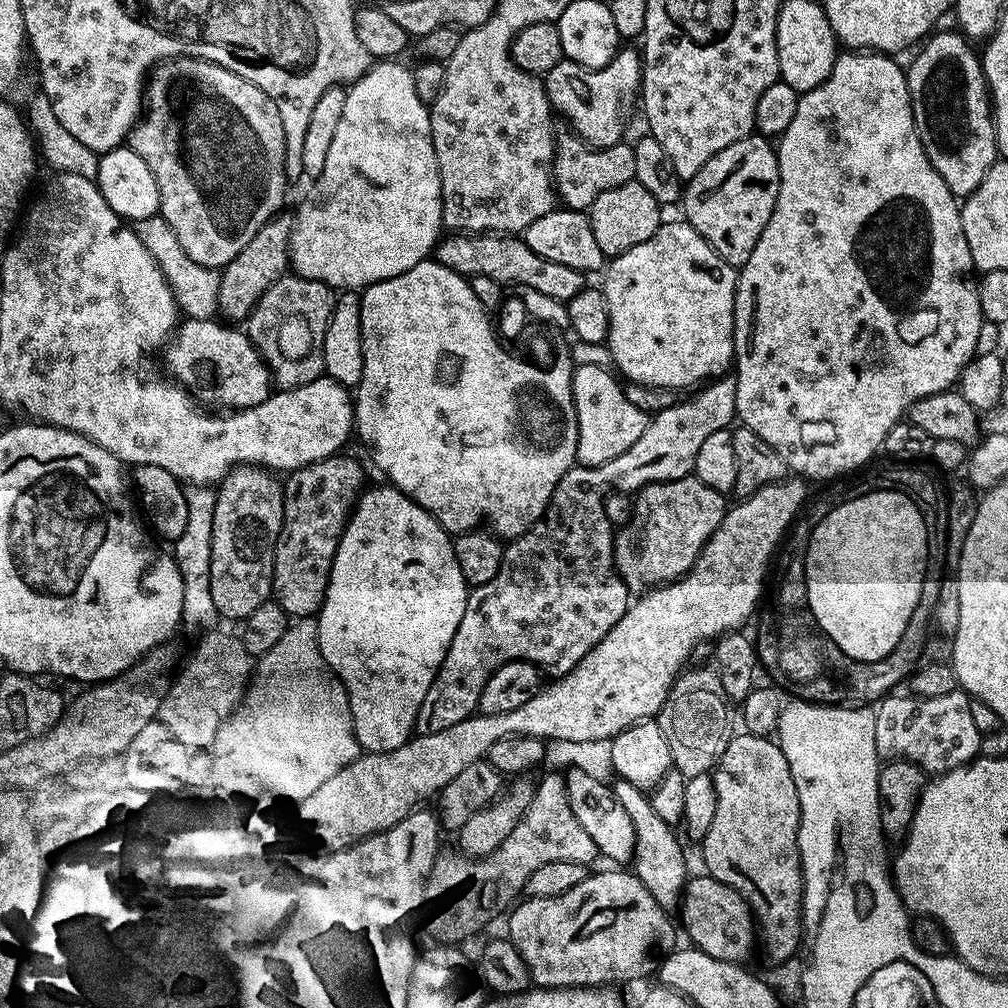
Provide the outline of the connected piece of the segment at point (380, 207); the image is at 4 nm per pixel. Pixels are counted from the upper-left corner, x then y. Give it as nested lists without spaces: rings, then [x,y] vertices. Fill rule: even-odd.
[[[384,58],[373,63],[364,75],[351,81],[346,91],[346,102],[342,106],[342,119],[338,121],[338,131],[334,134],[334,142],[330,142],[330,150],[326,153],[326,166],[322,174],[311,181],[312,189],[304,196],[300,209],[294,212],[292,233],[288,243],[288,259],[295,275],[305,276],[308,280],[323,280],[333,290],[363,290],[372,284],[382,282],[386,278],[394,278],[414,266],[418,262],[429,259],[442,236],[444,222],[444,195],[440,185],[440,171],[434,154],[434,142],[430,130],[429,105],[418,98],[418,90],[414,90],[412,68],[409,65],[396,64],[395,59]]]

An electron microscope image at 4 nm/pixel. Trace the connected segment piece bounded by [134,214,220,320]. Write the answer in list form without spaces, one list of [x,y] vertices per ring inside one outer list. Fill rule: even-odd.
[[[159,214],[149,219],[137,221],[134,231],[149,250],[151,256],[158,262],[159,268],[163,270],[163,274],[175,294],[179,311],[187,319],[213,319],[219,313],[217,296],[220,289],[220,272],[217,269],[204,267],[200,263],[194,262],[185,253],[177,236],[170,230],[169,224]]]

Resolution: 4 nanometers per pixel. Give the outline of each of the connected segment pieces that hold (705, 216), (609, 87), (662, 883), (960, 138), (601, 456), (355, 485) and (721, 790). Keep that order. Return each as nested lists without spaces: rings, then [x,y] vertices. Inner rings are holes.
[[[753,134],[726,146],[692,180],[682,188],[683,219],[725,262],[737,270],[754,254],[770,214],[774,214],[774,202],[778,202],[780,167],[776,161],[776,149],[763,135]]]
[[[624,46],[606,66],[587,68],[573,60],[562,59],[554,70],[543,73],[542,79],[548,101],[559,115],[561,112],[572,123],[569,124],[571,131],[577,132],[592,147],[605,148],[625,139],[624,131],[628,128],[632,107],[637,107],[643,77],[641,53],[637,49],[635,52],[632,46]]]
[[[617,779],[611,785],[612,792],[617,795],[626,812],[634,822],[636,830],[636,855],[634,859],[634,875],[640,879],[642,886],[654,894],[658,906],[667,909],[679,905],[686,881],[689,879],[688,864],[684,861],[684,852],[680,849],[681,837],[675,836],[673,825],[662,822],[658,814],[654,814],[654,806],[649,793],[643,788],[634,786],[624,779]]]
[[[937,31],[935,36],[933,44],[923,45],[920,68],[909,67],[906,72],[912,113],[934,170],[942,174],[942,182],[952,189],[953,196],[967,198],[998,158],[995,121],[986,122],[986,112],[979,112],[980,96],[989,94],[983,65],[977,53],[972,53],[973,45],[955,31]]]
[[[577,363],[572,369],[572,397],[574,398],[574,410],[578,422],[576,459],[586,468],[593,468],[600,463],[609,462],[618,454],[622,454],[624,450],[629,450],[630,446],[633,446],[634,442],[641,437],[642,432],[646,430],[650,419],[649,413],[638,410],[638,406],[633,406],[627,400],[621,381],[611,371],[609,372],[600,364]]]
[[[337,454],[305,464],[287,477],[284,490],[284,525],[276,539],[272,591],[276,603],[292,618],[319,613],[328,589],[336,547],[362,489],[364,468],[352,456]]]
[[[733,735],[726,750],[715,761],[712,781],[716,787],[718,806],[714,822],[702,842],[707,875],[718,882],[738,890],[746,898],[761,896],[764,900],[751,901],[752,911],[758,921],[758,944],[776,964],[784,964],[802,948],[802,921],[804,919],[804,875],[800,869],[800,803],[790,762],[782,754],[779,743],[766,736]]]

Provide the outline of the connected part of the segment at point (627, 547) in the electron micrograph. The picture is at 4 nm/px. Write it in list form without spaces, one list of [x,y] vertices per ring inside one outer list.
[[[689,474],[682,479],[666,482],[654,482],[635,493],[632,516],[618,528],[614,536],[616,567],[624,584],[633,593],[640,594],[645,590],[673,580],[679,580],[696,561],[696,556],[704,548],[705,542],[711,538],[721,524],[727,511],[725,495]]]

